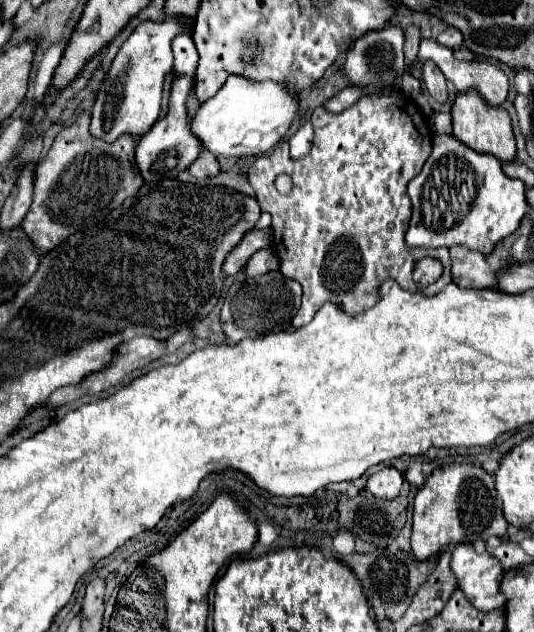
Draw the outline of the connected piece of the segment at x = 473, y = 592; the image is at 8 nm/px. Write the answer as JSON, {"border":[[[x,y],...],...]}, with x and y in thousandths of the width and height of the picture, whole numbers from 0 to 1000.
{"border":[[[856,861],[845,883],[845,899],[856,911],[860,930],[897,965],[927,965],[946,959],[938,940],[942,896],[916,873],[893,873],[886,861]]]}

